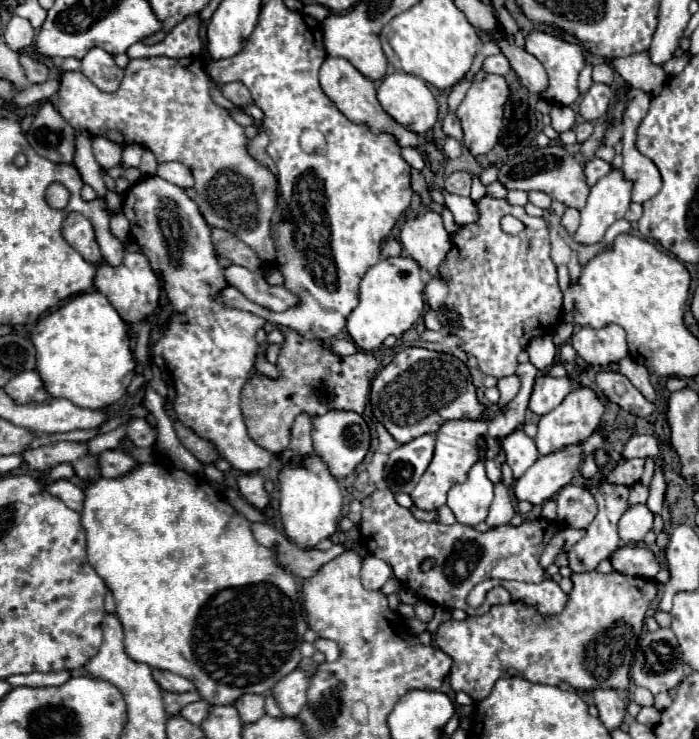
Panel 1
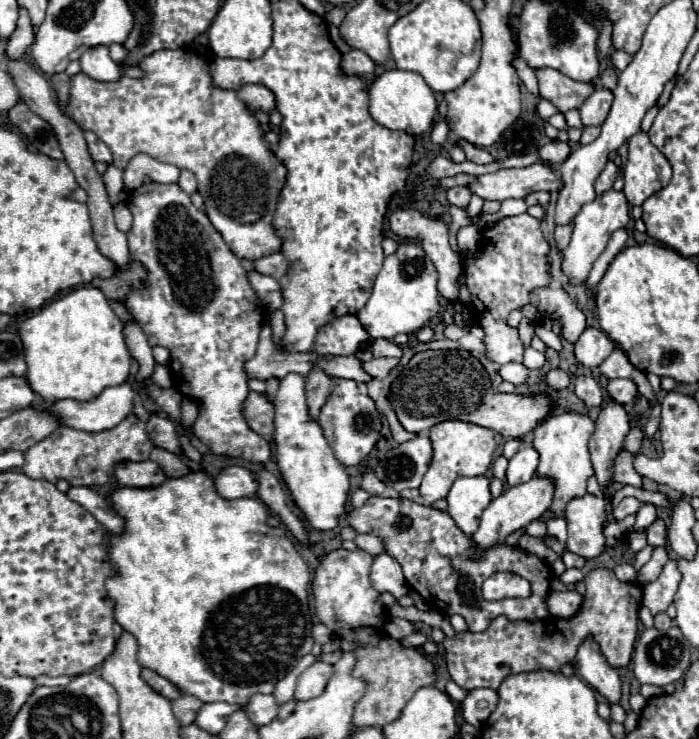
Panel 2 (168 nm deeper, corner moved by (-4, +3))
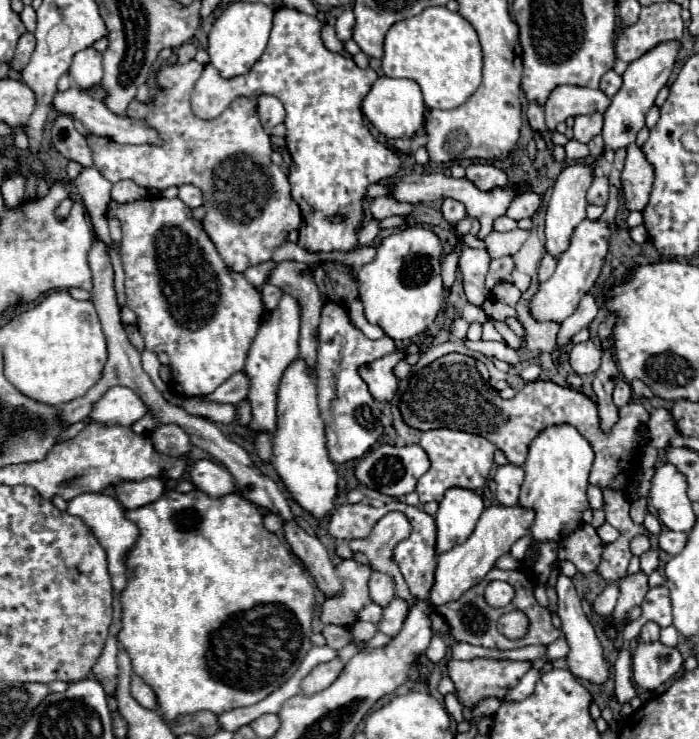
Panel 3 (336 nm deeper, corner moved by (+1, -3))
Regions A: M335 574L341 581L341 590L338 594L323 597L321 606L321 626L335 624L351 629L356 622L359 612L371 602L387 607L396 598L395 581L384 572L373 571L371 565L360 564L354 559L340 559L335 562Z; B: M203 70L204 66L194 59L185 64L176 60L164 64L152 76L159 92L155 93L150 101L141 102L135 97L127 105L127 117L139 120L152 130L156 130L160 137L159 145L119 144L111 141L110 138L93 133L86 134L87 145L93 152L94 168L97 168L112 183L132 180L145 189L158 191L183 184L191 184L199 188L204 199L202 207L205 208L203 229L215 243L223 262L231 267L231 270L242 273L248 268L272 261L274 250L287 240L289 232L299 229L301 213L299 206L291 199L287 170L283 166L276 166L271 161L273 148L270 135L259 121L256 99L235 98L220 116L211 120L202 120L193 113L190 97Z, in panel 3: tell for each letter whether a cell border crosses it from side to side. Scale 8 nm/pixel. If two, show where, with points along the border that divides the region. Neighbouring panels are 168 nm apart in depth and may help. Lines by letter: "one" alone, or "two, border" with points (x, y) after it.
A: two, border (373, 571), (367, 582), (372, 601)
B: one

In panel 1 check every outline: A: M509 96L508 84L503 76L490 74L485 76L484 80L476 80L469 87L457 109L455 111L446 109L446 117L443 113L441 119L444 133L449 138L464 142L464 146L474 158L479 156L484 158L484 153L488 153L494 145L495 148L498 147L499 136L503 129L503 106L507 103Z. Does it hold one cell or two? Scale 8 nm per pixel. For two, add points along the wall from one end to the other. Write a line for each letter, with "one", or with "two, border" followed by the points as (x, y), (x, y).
A: two, border (455, 111), (461, 126), (464, 141)

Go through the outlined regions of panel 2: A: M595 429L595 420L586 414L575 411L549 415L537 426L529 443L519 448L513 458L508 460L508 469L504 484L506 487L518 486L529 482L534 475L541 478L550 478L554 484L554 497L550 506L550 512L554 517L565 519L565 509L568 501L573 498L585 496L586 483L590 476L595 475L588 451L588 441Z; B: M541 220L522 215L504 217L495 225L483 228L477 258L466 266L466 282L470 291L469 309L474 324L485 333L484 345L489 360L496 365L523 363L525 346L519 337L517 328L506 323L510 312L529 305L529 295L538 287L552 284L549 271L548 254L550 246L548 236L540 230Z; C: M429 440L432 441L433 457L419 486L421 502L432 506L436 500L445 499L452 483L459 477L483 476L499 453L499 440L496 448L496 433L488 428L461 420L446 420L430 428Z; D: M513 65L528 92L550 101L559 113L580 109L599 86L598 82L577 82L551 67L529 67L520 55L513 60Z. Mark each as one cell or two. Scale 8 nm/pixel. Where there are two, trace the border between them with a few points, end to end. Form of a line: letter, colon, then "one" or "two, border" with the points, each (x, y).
A: two, border (529, 442), (538, 457), (535, 474)
B: one
C: one
D: two, border (535, 68), (534, 73), (538, 82), (539, 96)

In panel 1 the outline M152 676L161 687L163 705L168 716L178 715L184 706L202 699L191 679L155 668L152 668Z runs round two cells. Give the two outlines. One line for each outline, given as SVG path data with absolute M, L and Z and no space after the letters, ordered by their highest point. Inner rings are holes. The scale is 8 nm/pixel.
M152 668L152 676L163 691L171 691L177 694L197 691L196 684L191 679L185 679L182 675Z
M162 690L163 705L165 707L166 713L170 715L178 715L180 710L184 706L188 706L189 703L201 700L201 696L197 691L187 692L184 694L177 694L171 691Z

